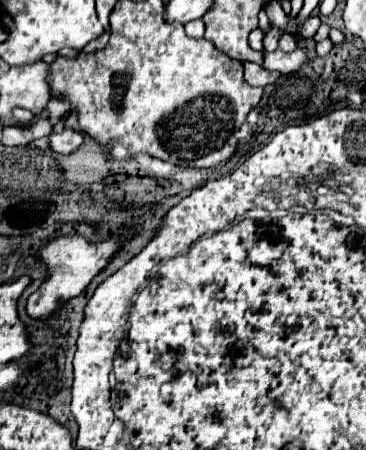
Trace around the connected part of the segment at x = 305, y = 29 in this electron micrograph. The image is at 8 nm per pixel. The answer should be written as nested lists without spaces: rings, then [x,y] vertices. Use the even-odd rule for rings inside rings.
[[[308,17],[300,27],[292,27],[292,25],[288,25],[288,29],[286,31],[292,31],[292,33],[296,33],[296,35],[300,35],[300,37],[314,37],[314,33],[318,31],[318,27],[320,27],[320,17]]]

